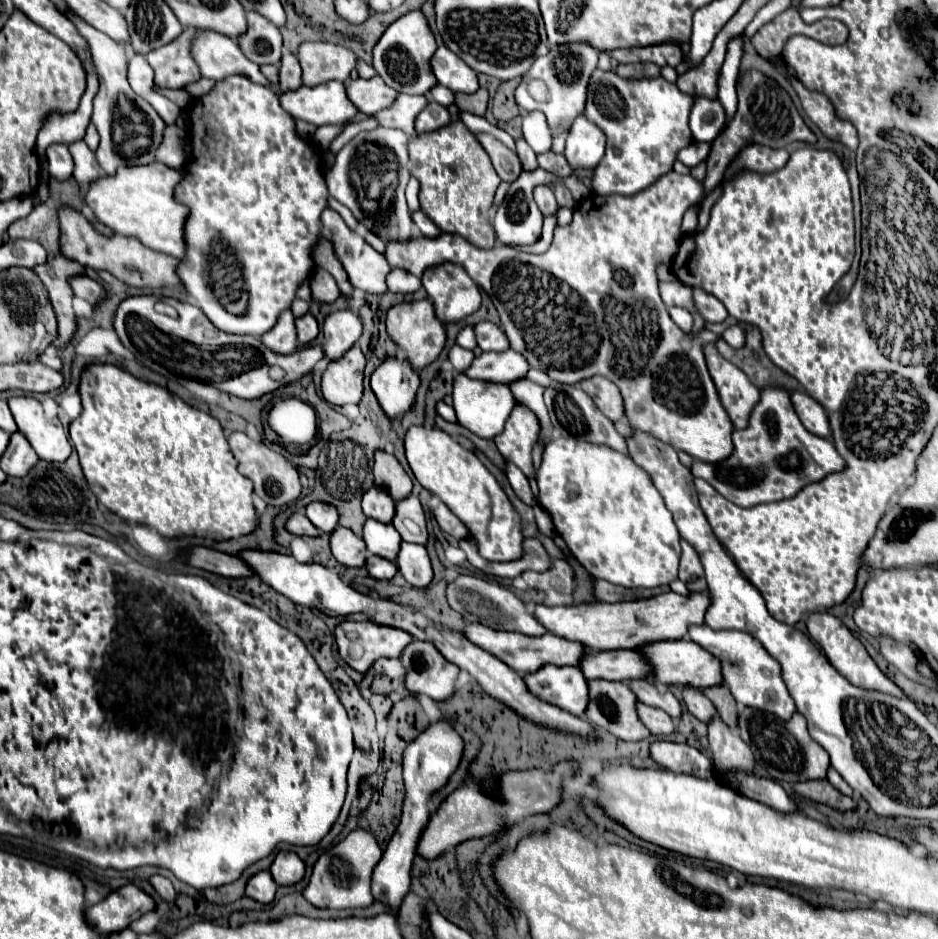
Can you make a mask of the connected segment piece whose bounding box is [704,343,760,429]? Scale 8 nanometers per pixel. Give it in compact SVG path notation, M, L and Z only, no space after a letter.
M708 343L704 347L704 355L710 377L730 421L736 429L746 427L748 415L760 399L760 391L756 389L756 385L752 385L752 381L748 381L748 377L744 377L744 373L740 373L740 369L736 369L736 365L720 357L714 343Z

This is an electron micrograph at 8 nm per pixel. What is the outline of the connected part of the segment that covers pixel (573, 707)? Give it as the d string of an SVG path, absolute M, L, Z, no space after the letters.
M544 665L536 673L524 675L530 693L572 715L582 715L588 705L588 685L578 667Z

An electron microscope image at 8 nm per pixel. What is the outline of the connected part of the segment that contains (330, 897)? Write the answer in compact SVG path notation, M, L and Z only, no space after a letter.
M352 831L344 841L334 845L332 849L324 851L314 865L312 877L308 887L304 889L304 897L314 907L328 907L328 909L356 909L356 907L370 907L372 893L370 893L370 877L372 869L382 857L382 849L376 845L376 839L364 831Z

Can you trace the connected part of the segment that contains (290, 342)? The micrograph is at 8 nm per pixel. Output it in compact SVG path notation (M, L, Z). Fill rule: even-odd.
M284 311L280 315L276 327L262 335L262 341L274 353L280 353L280 355L294 353L298 349L298 343L296 343L296 327L294 327L292 313L290 311Z

